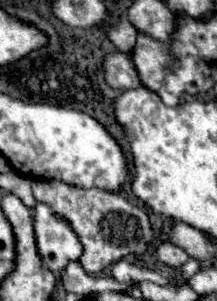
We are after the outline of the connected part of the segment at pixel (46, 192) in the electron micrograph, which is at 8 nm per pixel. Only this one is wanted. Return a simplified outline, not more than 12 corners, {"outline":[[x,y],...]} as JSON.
{"outline":[[32,180],[98,274],[154,250],[146,210],[100,188]]}

